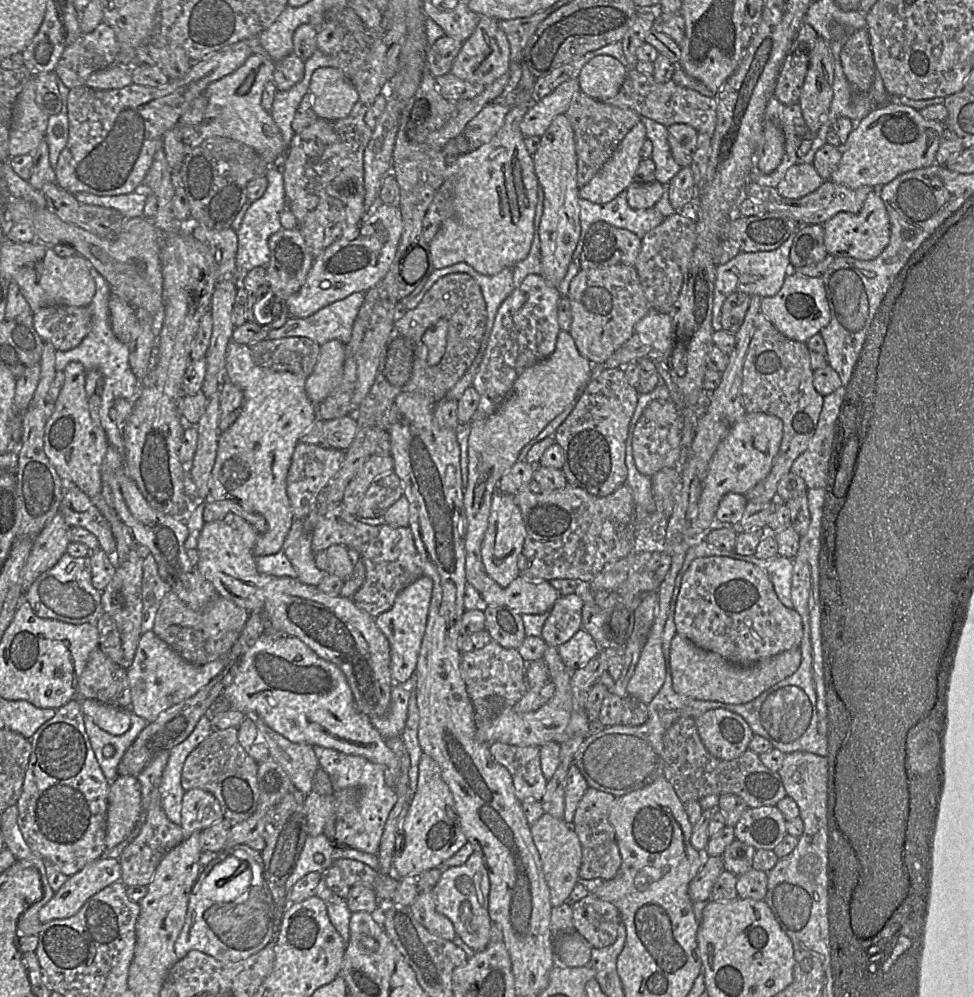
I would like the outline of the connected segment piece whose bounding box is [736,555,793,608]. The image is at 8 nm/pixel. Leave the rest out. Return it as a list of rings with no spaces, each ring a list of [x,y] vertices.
[[[743,555],[743,558],[736,558],[754,564],[763,569],[769,576],[775,593],[780,602],[788,607],[792,607],[791,599],[791,580],[793,573],[793,560],[787,557],[775,556],[760,559],[753,555]]]

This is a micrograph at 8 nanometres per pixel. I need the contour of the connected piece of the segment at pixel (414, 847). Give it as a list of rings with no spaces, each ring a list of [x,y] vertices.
[[[422,754],[416,791],[403,820],[403,844],[392,859],[390,873],[397,878],[416,874],[441,864],[452,857],[467,842],[456,811],[452,793],[442,778],[438,764]]]

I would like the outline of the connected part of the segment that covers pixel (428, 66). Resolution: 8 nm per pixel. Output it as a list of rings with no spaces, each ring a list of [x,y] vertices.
[[[448,36],[439,38],[427,47],[424,61],[424,73],[437,78],[450,72],[453,59],[458,55],[463,42]]]

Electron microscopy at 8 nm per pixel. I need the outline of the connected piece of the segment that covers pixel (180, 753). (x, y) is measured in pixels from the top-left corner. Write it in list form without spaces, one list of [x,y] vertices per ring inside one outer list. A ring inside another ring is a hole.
[[[204,716],[184,741],[169,750],[169,757],[158,790],[165,814],[175,824],[180,825],[181,823],[182,800],[186,792],[181,785],[181,774],[185,760],[213,731],[210,720]]]

